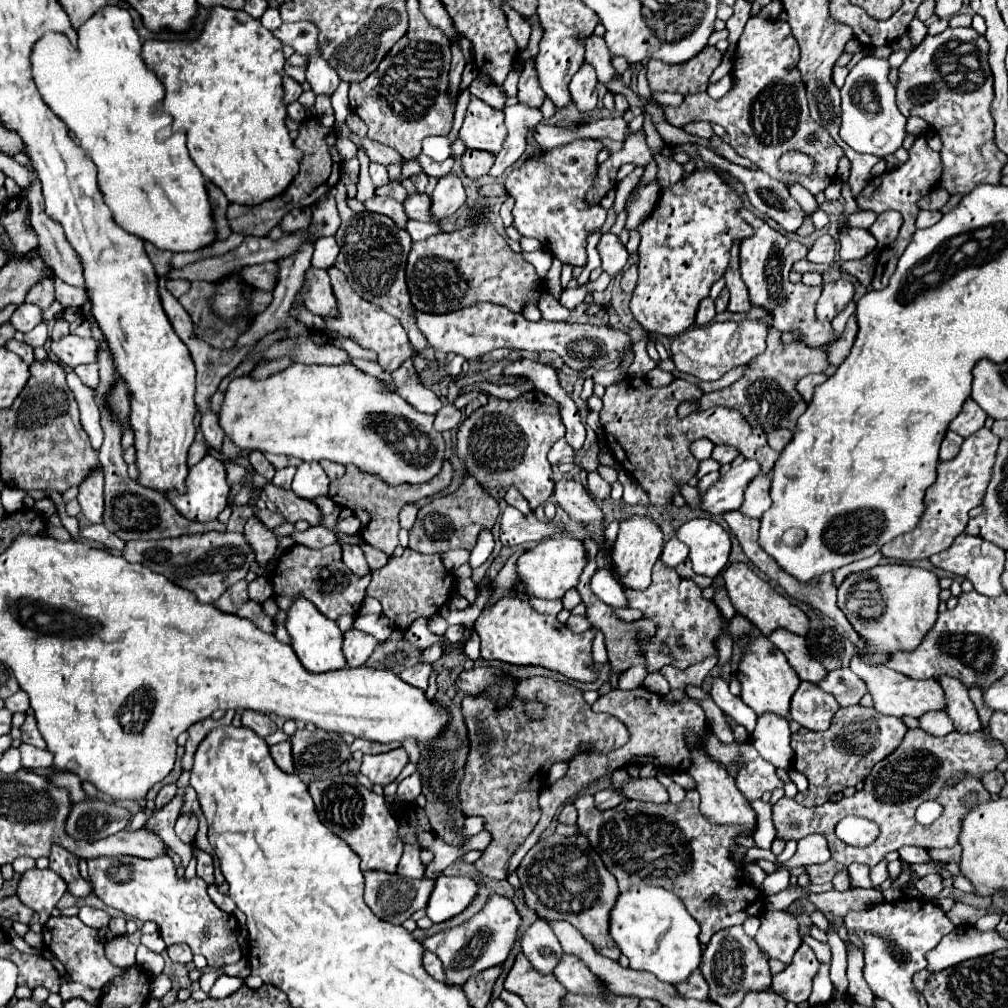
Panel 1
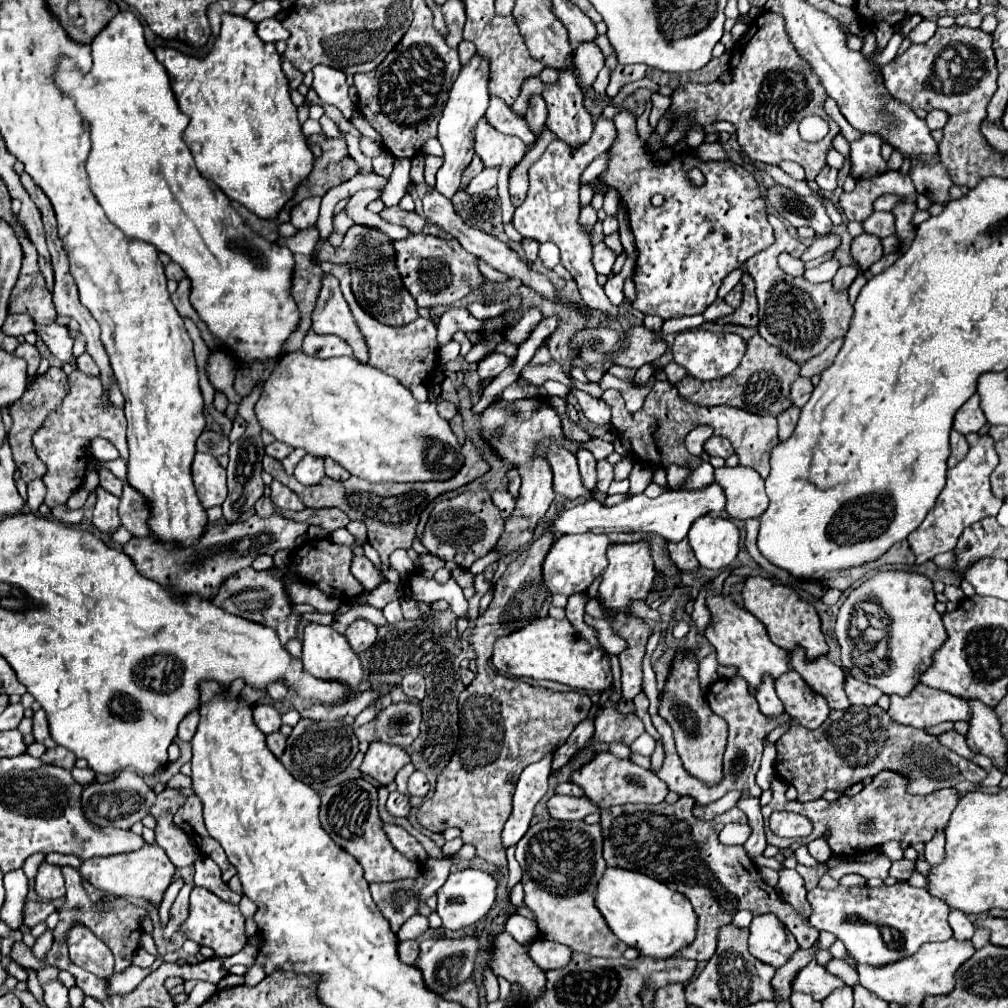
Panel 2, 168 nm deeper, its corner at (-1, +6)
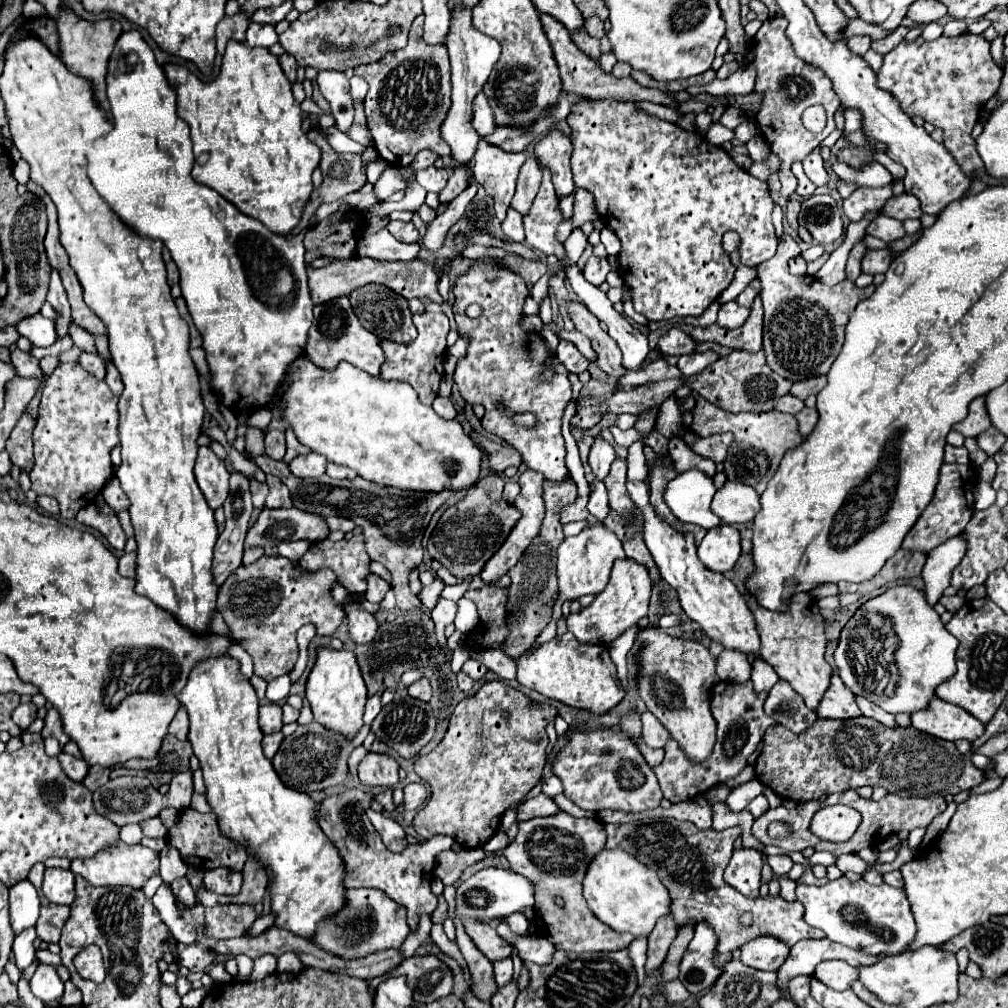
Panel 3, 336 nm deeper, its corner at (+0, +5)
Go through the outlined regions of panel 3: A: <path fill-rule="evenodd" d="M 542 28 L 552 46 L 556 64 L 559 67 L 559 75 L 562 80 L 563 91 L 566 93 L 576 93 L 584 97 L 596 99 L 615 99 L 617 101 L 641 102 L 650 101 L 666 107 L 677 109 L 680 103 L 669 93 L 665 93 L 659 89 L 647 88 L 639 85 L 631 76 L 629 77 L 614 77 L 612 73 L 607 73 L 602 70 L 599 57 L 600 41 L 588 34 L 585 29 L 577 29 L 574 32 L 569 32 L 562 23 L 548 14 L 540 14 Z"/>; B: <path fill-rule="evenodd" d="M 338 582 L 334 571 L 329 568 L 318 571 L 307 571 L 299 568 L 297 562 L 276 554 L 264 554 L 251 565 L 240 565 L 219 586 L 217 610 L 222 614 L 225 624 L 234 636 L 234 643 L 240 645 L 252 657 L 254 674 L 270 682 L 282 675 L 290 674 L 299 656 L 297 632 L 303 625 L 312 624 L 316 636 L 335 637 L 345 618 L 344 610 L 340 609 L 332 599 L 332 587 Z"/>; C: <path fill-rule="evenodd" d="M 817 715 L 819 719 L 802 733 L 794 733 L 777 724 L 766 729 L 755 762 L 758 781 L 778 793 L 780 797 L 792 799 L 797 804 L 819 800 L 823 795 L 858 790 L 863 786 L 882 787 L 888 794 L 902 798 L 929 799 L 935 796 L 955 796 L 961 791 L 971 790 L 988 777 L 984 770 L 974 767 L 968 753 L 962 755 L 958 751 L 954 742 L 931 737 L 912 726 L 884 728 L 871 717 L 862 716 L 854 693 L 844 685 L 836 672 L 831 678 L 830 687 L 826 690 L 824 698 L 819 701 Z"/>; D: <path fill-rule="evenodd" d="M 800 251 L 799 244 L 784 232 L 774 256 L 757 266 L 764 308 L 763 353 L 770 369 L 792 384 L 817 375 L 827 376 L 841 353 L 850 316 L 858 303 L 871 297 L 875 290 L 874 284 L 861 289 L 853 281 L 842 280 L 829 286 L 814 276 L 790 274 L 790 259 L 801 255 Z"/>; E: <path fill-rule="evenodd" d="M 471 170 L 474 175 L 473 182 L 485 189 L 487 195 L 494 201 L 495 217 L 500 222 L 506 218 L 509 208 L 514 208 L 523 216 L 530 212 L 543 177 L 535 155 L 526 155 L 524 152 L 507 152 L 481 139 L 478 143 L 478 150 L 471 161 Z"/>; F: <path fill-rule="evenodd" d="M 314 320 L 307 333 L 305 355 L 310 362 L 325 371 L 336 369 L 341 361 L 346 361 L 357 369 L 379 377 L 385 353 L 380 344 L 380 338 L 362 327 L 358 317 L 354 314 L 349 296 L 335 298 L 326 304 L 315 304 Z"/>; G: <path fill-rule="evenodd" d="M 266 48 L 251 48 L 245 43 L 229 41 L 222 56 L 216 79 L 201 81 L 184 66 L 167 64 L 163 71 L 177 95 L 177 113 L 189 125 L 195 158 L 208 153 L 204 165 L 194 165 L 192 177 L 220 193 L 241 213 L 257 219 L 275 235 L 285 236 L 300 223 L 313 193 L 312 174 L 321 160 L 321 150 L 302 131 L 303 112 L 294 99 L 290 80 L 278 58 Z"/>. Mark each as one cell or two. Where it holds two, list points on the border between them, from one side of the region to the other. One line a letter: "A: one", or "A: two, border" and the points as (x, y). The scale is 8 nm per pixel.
A: two, border (571, 32), (569, 38), (574, 44), (598, 60)
B: one
C: two, border (861, 716), (858, 715), (845, 719), (819, 718)
D: one
E: two, border (528, 155), (519, 168), (514, 193), (510, 200), (511, 207)
F: one
G: one

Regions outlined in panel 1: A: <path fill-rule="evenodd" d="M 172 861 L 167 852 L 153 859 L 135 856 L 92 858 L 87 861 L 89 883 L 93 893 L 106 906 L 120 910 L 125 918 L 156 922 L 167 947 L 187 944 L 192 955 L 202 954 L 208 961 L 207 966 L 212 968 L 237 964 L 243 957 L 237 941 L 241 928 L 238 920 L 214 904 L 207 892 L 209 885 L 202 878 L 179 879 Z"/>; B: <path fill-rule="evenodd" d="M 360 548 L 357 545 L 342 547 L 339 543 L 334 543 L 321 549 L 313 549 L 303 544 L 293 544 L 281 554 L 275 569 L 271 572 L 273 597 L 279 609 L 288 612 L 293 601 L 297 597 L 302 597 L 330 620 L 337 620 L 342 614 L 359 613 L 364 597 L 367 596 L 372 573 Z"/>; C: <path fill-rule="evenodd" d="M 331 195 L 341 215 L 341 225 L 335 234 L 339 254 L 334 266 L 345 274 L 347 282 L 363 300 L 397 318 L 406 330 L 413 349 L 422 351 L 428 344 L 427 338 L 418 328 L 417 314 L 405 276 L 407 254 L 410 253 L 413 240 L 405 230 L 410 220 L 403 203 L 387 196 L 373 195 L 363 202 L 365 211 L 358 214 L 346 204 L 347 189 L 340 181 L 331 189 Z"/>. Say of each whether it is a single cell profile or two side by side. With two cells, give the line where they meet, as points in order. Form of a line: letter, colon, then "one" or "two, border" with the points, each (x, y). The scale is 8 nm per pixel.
A: one
B: two, border (343, 547), (341, 553), (343, 563), (358, 576), (370, 575)
C: two, border (365, 211), (382, 214), (399, 228), (404, 229)

